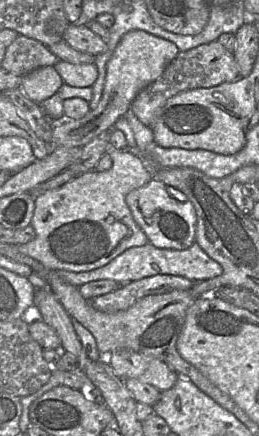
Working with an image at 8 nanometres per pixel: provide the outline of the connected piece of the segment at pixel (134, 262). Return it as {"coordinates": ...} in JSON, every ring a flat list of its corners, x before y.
{"coordinates":[[196,241,185,250,157,248,150,242,147,242,143,246,131,247,125,250,105,266,91,271,72,272,58,270,56,272,67,283,80,287,83,284,97,280,114,280,122,285,159,274,182,276,194,282,201,282,220,276,223,273,223,268]]}

